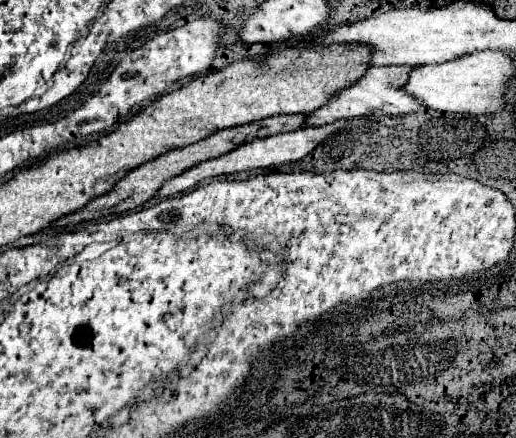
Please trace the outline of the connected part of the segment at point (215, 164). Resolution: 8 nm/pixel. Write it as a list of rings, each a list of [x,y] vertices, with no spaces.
[[[337,121],[337,123],[331,123],[331,125],[323,125],[323,127],[301,127],[297,131],[289,131],[289,133],[281,133],[281,135],[273,135],[273,137],[263,137],[263,139],[257,139],[253,143],[239,145],[237,149],[233,149],[233,151],[229,151],[229,153],[225,153],[221,157],[213,157],[211,161],[203,161],[203,163],[199,163],[199,165],[179,173],[179,175],[175,175],[173,179],[165,181],[161,185],[161,189],[155,193],[153,201],[169,197],[169,195],[175,195],[175,193],[183,193],[183,191],[195,187],[203,179],[229,175],[229,173],[235,173],[235,171],[249,171],[249,169],[261,169],[261,167],[273,167],[273,165],[281,165],[281,163],[299,161],[309,151],[313,151],[319,143],[323,143],[329,135],[333,135],[335,131],[339,131],[343,127],[345,127],[345,121]]]

